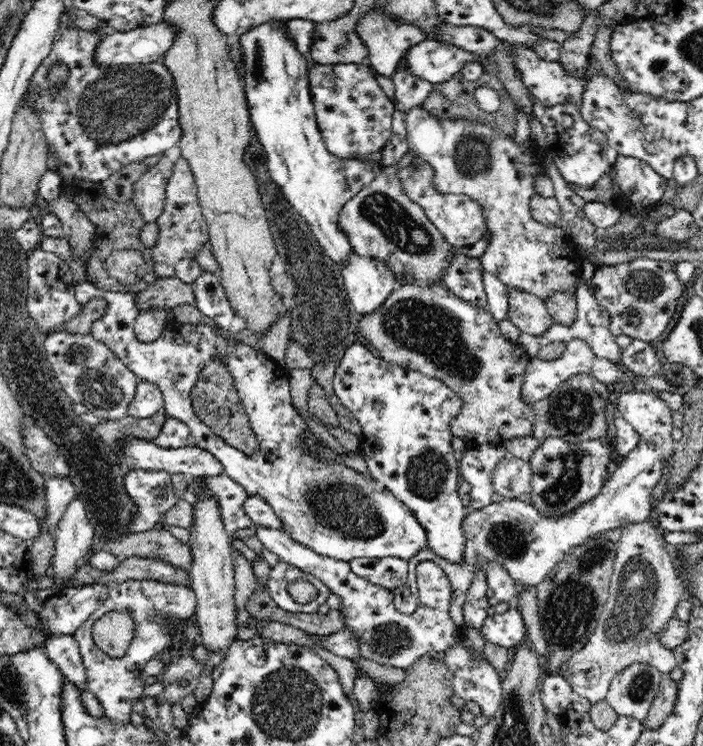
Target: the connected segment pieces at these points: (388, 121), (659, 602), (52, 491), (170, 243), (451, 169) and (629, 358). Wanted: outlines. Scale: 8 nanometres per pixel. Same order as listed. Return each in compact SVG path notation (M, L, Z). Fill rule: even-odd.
M311 63L307 71L315 118L330 152L342 159L356 159L380 151L392 135L395 104L387 98L368 64Z
M646 520L638 524L624 524L621 527L621 536L617 546L615 562L613 563L613 576L610 582L609 598L606 600L602 615L598 618L594 633L590 636L588 644L582 650L574 653L562 669L565 679L571 687L591 705L607 699L607 692L614 676L624 667L635 661L649 663L661 673L670 673L677 666L674 653L658 642L656 634L666 626L666 622L675 616L677 605L687 598L685 584L681 576L676 574L675 557L671 547L666 544L663 532L652 521Z
M52 476L45 479L46 503L48 503L48 531L56 530L62 514L68 512L69 504L74 500L75 486L70 478L65 476Z
M181 157L176 163L165 188L165 202L156 219L159 239L150 248L152 266L158 278L175 276L175 266L184 258L195 258L196 252L206 246L210 248L209 231L197 197L197 186L189 163Z
M416 106L406 114L406 131L409 151L432 166L432 181L440 193L465 194L484 206L486 231L490 238L479 259L485 271L498 277L507 286L521 288L542 299L560 287L566 291L576 291L575 284L580 279L580 268L585 256L576 249L576 245L572 245L566 230L546 227L532 219L529 204L536 193L536 169L542 172L542 162L530 140L519 144L514 136L496 134L490 127L476 122L439 121L434 114L423 110L422 106Z
M633 339L628 348L621 349L620 353L622 353L621 361L624 366L636 376L649 378L658 374L663 368L656 350L649 342Z

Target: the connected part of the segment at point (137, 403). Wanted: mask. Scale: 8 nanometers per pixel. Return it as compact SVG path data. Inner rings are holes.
M138 378L134 398L128 406L128 415L145 419L163 411L164 399L158 385Z

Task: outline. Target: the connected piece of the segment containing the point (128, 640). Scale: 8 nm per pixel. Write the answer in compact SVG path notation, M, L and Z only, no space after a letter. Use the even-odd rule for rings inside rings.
M110 612L94 624L94 644L112 658L122 658L135 638L136 621L128 612Z

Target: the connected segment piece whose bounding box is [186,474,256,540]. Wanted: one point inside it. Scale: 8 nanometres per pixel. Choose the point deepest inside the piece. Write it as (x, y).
(230, 495)

